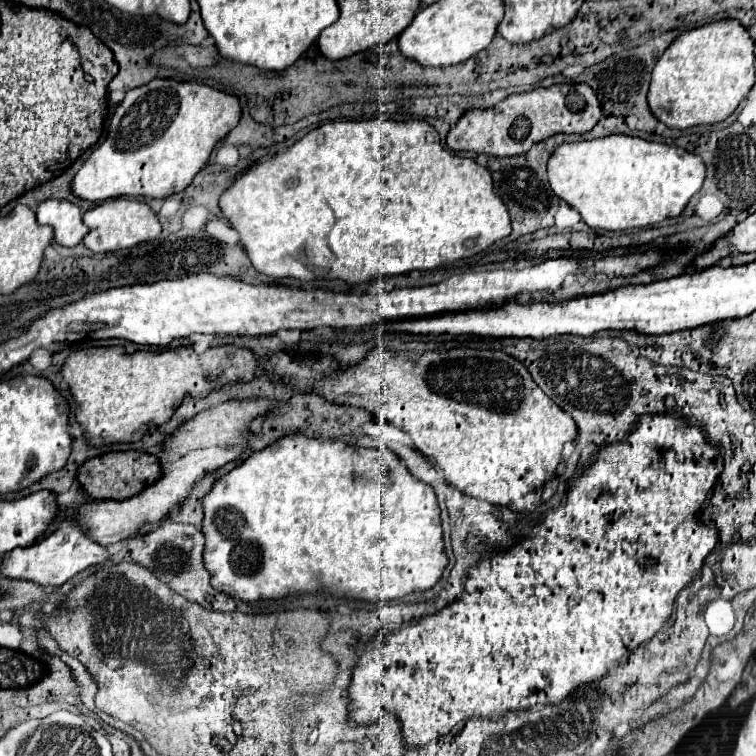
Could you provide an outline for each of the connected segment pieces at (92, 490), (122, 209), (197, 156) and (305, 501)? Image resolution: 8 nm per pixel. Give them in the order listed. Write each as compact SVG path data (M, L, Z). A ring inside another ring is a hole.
M111 451L99 457L87 459L77 469L77 483L83 489L83 495L99 501L99 499L127 499L139 493L143 487L153 485L161 477L161 467L155 455L143 451Z
M109 199L101 205L95 205L89 211L85 211L83 223L89 227L89 233L83 237L83 243L93 253L127 249L141 241L157 239L161 233L161 225L159 225L159 219L153 213L153 209L137 199Z
M155 79L127 91L109 119L107 139L93 149L87 163L75 175L71 189L87 201L109 197L153 197L163 199L183 191L207 165L217 141L241 119L235 95L197 81Z
M301 433L285 435L277 439L275 443L267 445L265 449L251 453L241 465L231 469L227 475L217 479L211 487L211 491L201 499L203 505L203 537L205 537L205 551L203 551L203 563L207 571L211 573L211 585L217 591L225 591L227 595L241 599L241 601L257 601L257 599L279 599L289 593L305 593L305 591L317 591L327 589L329 595L335 597L353 597L363 601L391 601L397 597L405 597L409 593L419 593L431 589L445 565L447 555L443 551L443 531L441 531L441 519L439 519L439 505L435 499L433 489L415 479L407 467L401 463L401 459L389 451L387 447L377 449L363 449L347 445L343 439L317 439L307 437Z

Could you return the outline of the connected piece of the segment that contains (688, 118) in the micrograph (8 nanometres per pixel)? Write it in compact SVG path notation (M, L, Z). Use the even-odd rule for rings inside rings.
M719 19L681 33L657 61L649 105L669 127L687 129L725 121L755 85L755 41L737 19Z

